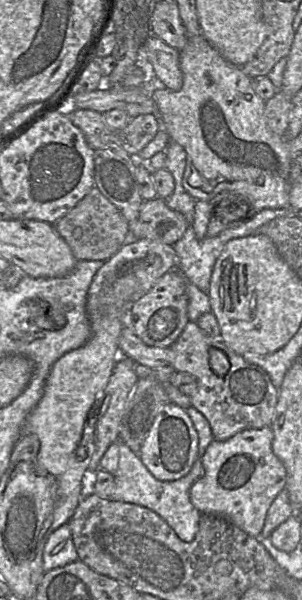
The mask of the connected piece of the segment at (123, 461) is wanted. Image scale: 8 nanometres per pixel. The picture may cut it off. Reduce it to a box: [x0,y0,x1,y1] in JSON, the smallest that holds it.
[99,407,214,542]

